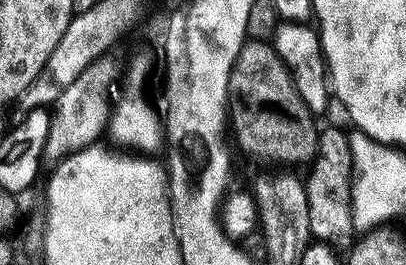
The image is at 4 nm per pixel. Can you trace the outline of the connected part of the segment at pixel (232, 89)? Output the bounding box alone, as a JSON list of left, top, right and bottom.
[228,41,318,166]

